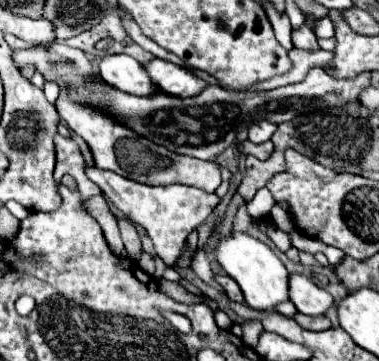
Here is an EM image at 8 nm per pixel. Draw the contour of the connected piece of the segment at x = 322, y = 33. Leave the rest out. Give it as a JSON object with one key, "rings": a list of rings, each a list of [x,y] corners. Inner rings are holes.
{"rings":[[[328,16],[318,20],[318,24],[314,26],[314,32],[316,32],[318,38],[332,38],[334,36],[334,24],[332,24],[332,20]]]}

